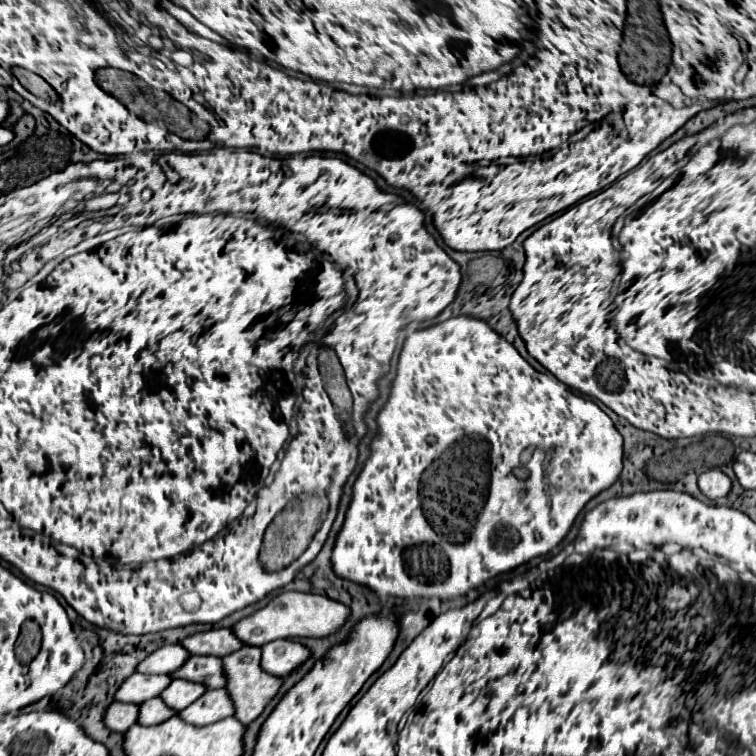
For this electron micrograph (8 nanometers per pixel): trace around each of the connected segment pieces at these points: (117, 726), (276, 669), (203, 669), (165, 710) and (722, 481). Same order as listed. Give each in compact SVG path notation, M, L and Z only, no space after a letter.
M114 701L108 707L108 713L104 715L104 725L108 725L108 729L112 729L114 733L126 733L136 723L136 717L138 705Z
M276 639L262 647L262 669L274 677L286 677L292 669L304 663L310 657L310 651L290 639Z
M188 657L188 661L180 669L176 669L172 679L202 683L206 689L218 689L226 685L222 659L218 657Z
M152 697L152 701L140 703L138 723L140 725L158 725L158 723L170 719L172 715L176 715L176 713L170 707L166 707L166 703L160 697Z
M708 469L698 477L698 489L708 499L726 497L730 491L730 479L720 469Z

